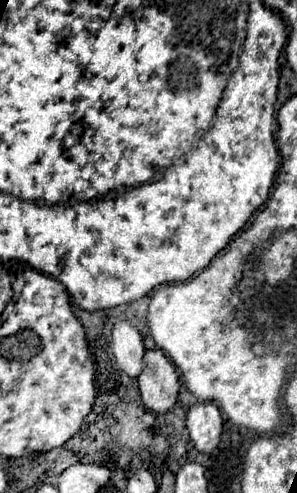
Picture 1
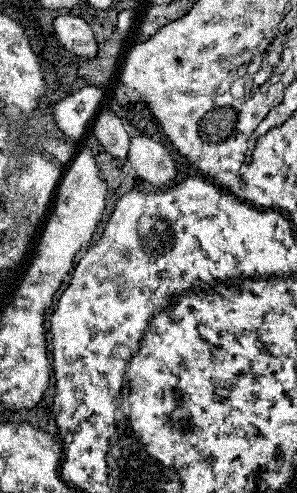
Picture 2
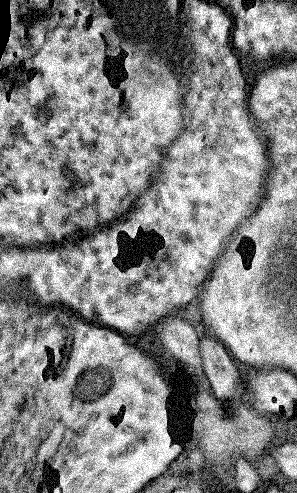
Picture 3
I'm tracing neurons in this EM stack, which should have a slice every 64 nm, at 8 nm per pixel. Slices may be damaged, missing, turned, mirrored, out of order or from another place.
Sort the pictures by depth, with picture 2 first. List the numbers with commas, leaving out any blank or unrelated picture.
2, 3, 1

